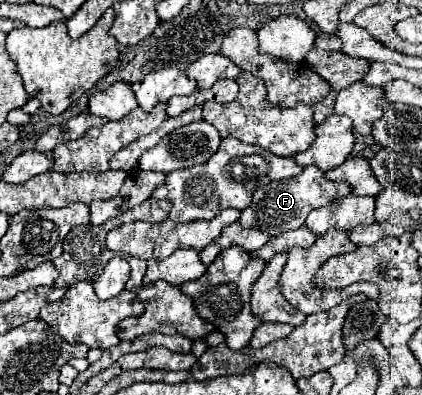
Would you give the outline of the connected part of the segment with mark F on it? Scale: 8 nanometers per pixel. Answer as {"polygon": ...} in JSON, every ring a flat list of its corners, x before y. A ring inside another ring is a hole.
{"polygon":[[310,165,304,167,304,171,292,179,284,179,284,181,272,181,270,185,258,189,252,195,252,203,240,211,240,219,238,223,242,227,252,227,252,229,260,229,264,233,268,233,270,237,278,237,282,233,294,231,298,227,304,225,306,215,322,205,330,205,334,199,346,197,350,193,350,185,346,183,332,183,324,177,324,173]]}

